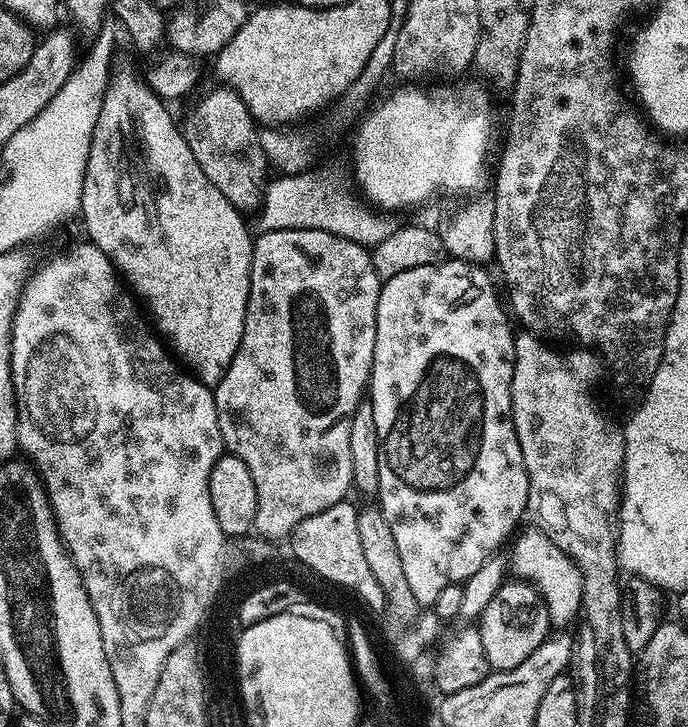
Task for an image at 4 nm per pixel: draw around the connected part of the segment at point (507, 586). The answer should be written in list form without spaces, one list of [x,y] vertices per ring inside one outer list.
[[[516,578],[505,582],[490,598],[490,606],[480,615],[478,631],[482,640],[482,650],[486,652],[489,669],[497,672],[514,670],[514,666],[522,666],[544,639],[550,634],[548,608],[544,605],[544,597],[531,584]]]

